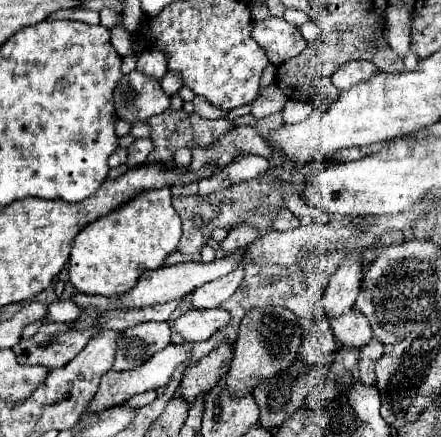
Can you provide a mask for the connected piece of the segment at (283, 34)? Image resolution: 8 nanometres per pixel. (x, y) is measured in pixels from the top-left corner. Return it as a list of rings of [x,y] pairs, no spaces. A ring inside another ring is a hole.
[[[267,18],[255,22],[251,36],[265,50],[269,62],[275,66],[295,58],[307,46],[299,28],[291,26],[283,18]]]

